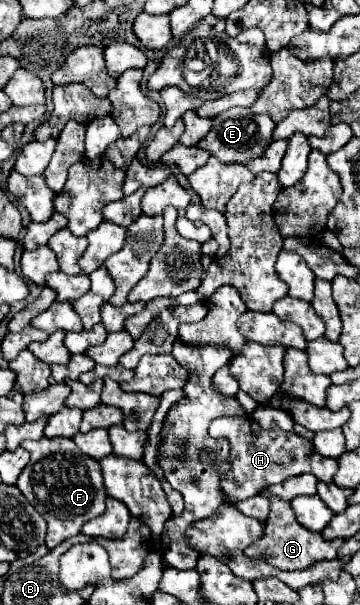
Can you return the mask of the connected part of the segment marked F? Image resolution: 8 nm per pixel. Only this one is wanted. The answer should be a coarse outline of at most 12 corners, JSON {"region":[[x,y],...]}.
{"region":[[70,438],[26,440],[16,486],[56,548],[104,512],[100,464]]}

